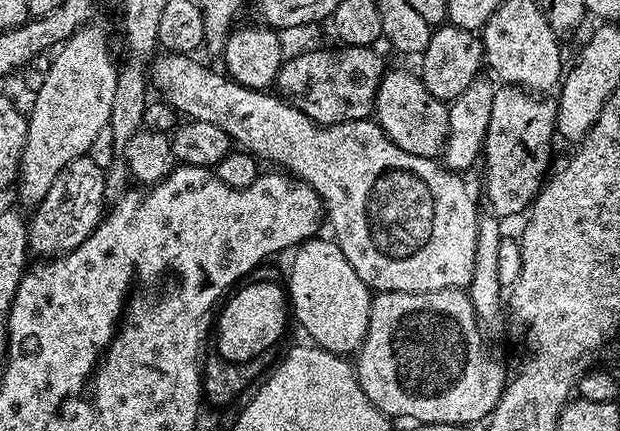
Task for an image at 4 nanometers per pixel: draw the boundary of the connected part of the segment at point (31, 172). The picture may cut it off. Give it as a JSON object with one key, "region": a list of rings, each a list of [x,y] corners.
{"region":[[[94,25],[83,26],[57,47],[58,55],[51,60],[34,94],[34,107],[28,110],[28,132],[16,179],[18,198],[27,208],[37,206],[48,196],[52,180],[69,162],[89,155],[100,128],[110,124],[119,67],[116,62],[114,66],[106,47],[105,32]]]}

